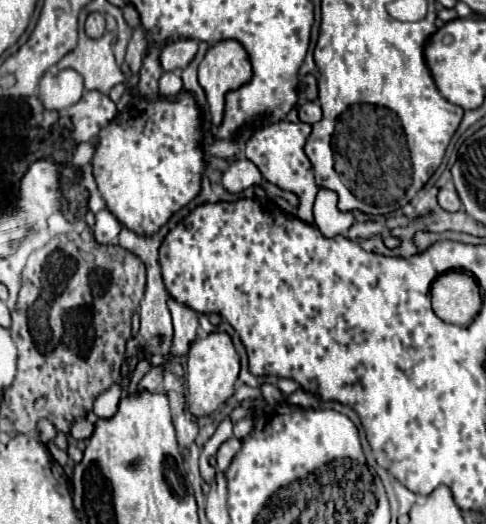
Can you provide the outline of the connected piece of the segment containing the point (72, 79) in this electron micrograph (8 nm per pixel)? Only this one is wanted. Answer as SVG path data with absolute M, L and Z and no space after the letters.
M73 69L63 71L47 71L39 81L39 97L47 109L63 111L77 103L83 95L85 87L81 83L81 75Z

